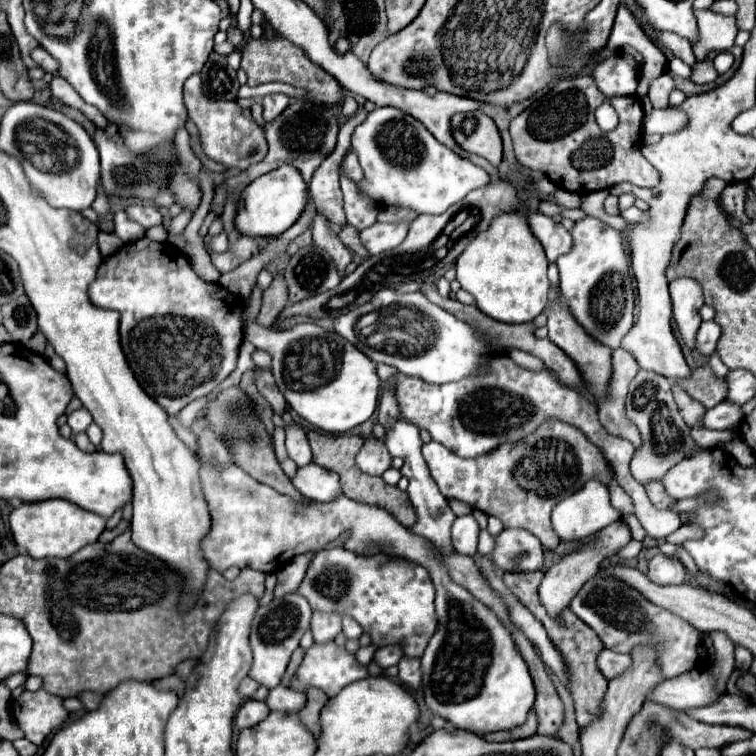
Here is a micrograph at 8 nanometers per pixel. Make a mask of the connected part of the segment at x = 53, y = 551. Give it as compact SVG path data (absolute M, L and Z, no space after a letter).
M50 499L50 501L40 501L40 503L16 505L14 511L10 513L10 529L12 529L16 545L20 549L24 549L30 557L66 559L66 557L74 555L78 549L96 543L100 533L106 529L106 519L70 503L70 501Z

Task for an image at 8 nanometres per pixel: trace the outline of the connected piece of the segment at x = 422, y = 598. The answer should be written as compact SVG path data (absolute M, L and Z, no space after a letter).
M342 547L324 549L314 555L296 593L302 595L310 603L312 611L348 615L362 627L362 631L366 631L370 635L372 645L376 645L376 647L400 645L404 651L404 657L410 657L410 659L422 657L430 637L436 631L434 585L426 573L426 569L420 569L420 565L414 565L412 561L384 557L378 563L378 555L356 555Z

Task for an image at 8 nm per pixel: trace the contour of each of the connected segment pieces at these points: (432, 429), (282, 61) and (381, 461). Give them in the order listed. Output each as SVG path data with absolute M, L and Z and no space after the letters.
M500 355L488 359L478 375L470 375L444 385L426 383L416 377L410 379L398 373L396 399L400 413L408 423L416 425L418 429L426 429L434 441L442 443L446 449L460 457L480 457L494 451L502 443L518 443L550 419L574 425L598 449L602 449L606 459L612 463L618 485L632 497L636 505L636 517L650 537L664 539L682 525L678 513L656 509L650 503L644 487L630 475L628 463L634 453L634 445L626 439L610 435L598 421L596 405L582 397L578 391L558 383L558 379L546 369L530 371L516 365L508 355Z
M284 37L278 39L248 39L248 43L242 49L242 69L248 75L248 85L260 85L260 83L270 83L270 81L282 81L282 83L290 83L296 87L304 87L310 91L310 101L314 103L338 103L342 101L344 93L340 83L334 77L328 77L328 73L310 61L310 57L306 57L306 53L296 47L294 43L290 43Z
M384 441L364 443L364 447L360 449L360 453L356 457L356 463L364 473L382 476L386 469L390 467L390 453L388 453Z

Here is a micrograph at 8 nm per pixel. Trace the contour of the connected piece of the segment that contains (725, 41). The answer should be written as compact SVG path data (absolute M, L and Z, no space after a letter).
M696 9L694 17L698 21L698 39L692 43L692 51L698 61L710 51L728 51L734 45L738 33L734 17L724 17L710 9Z

